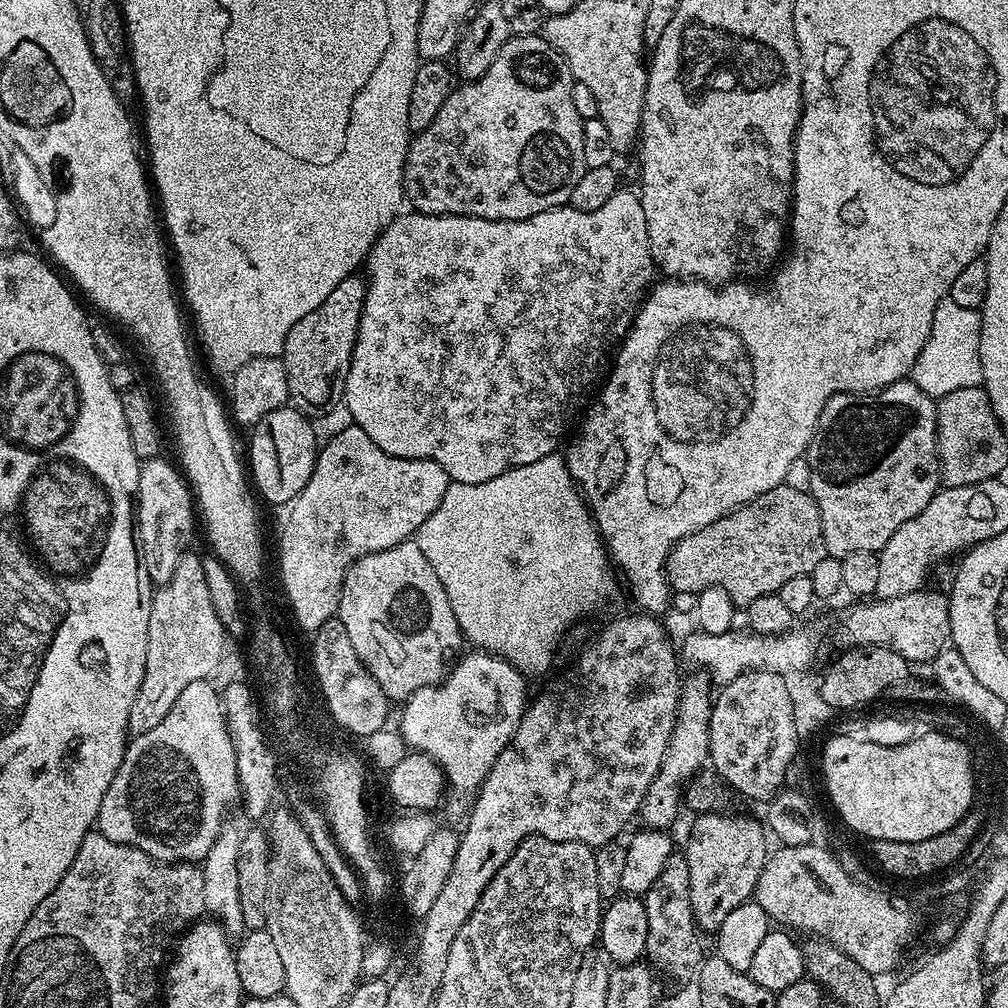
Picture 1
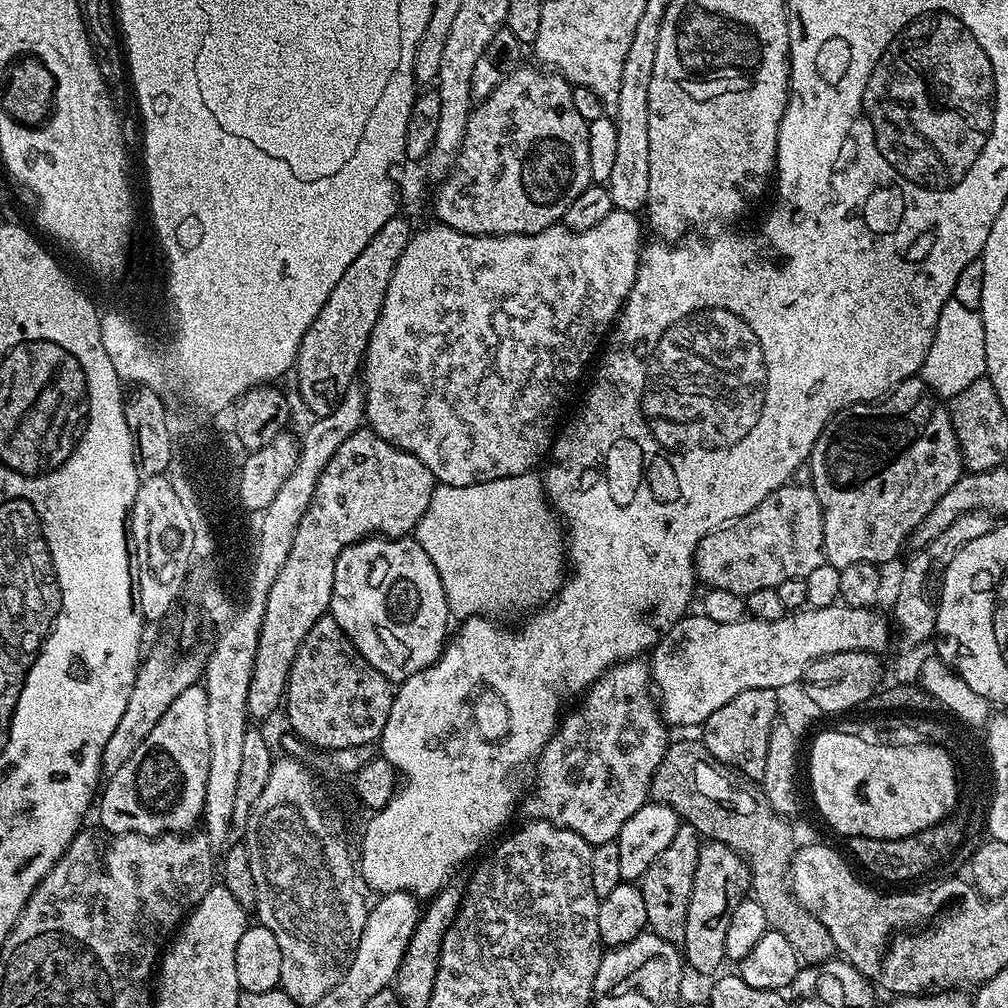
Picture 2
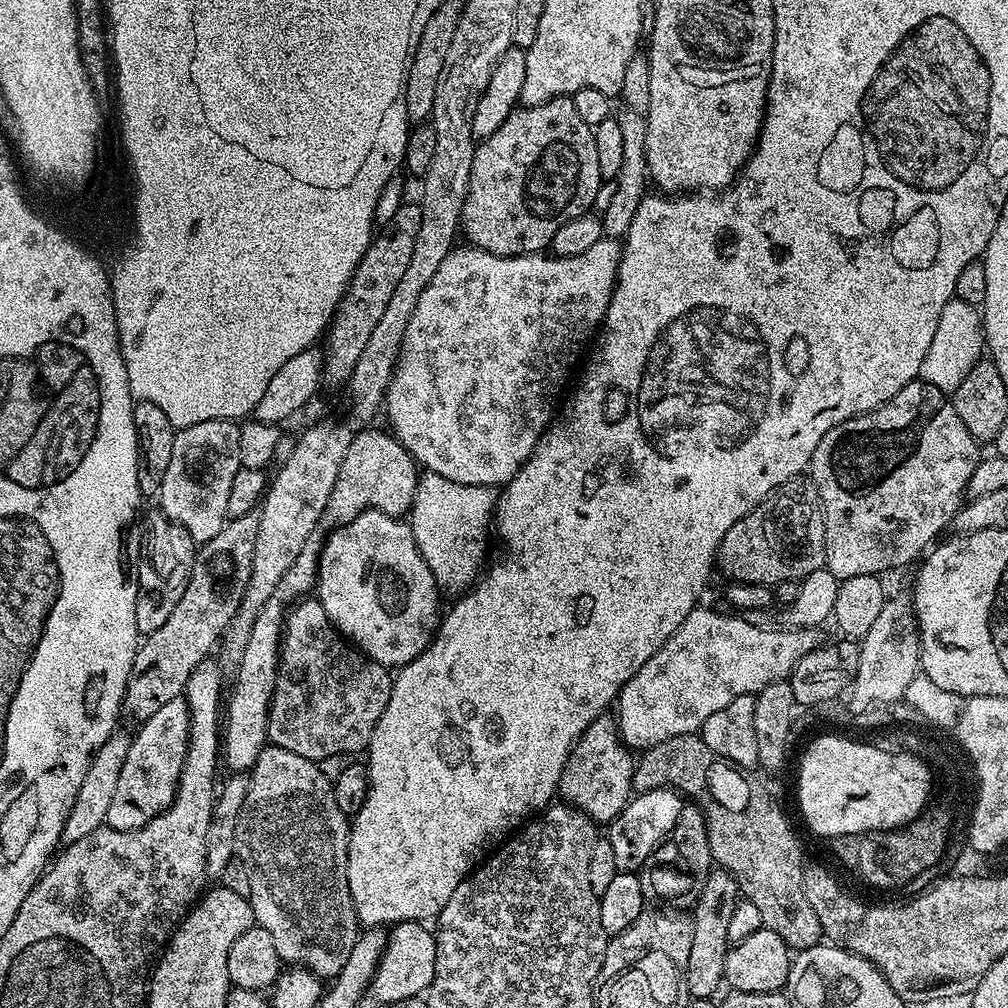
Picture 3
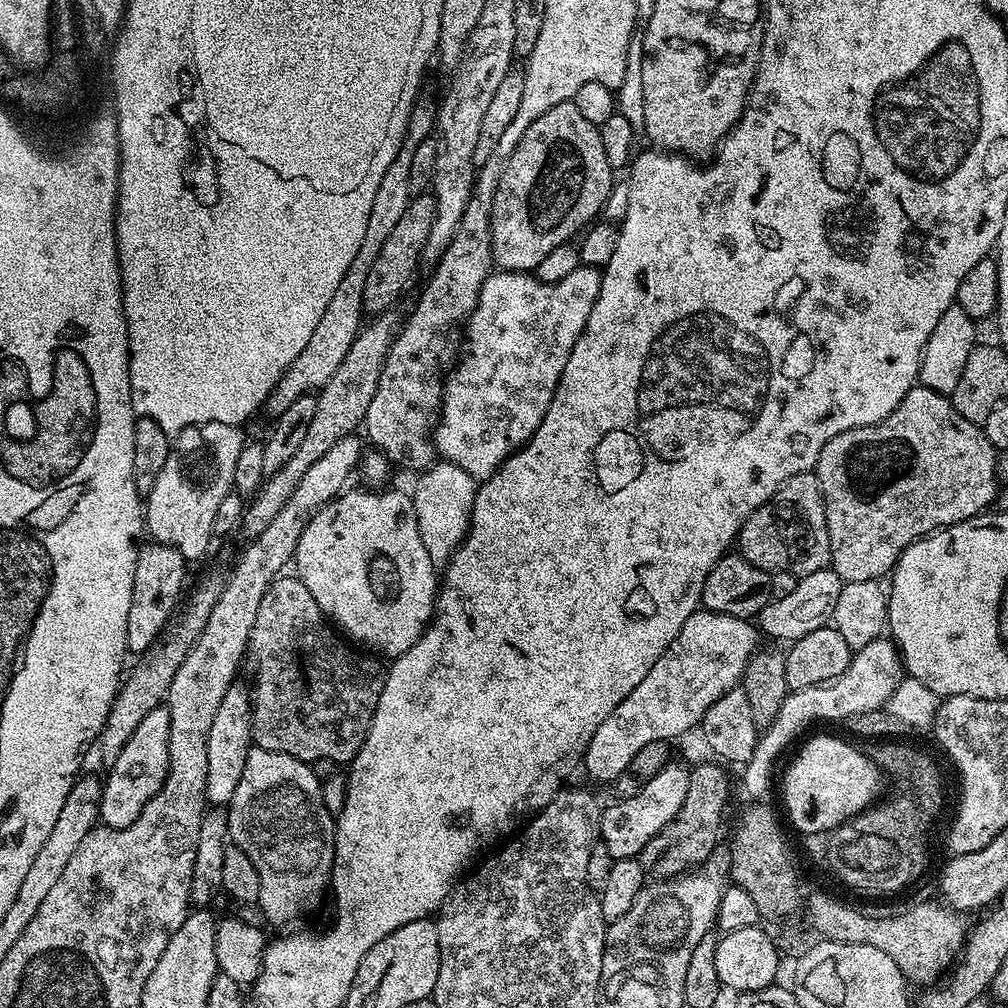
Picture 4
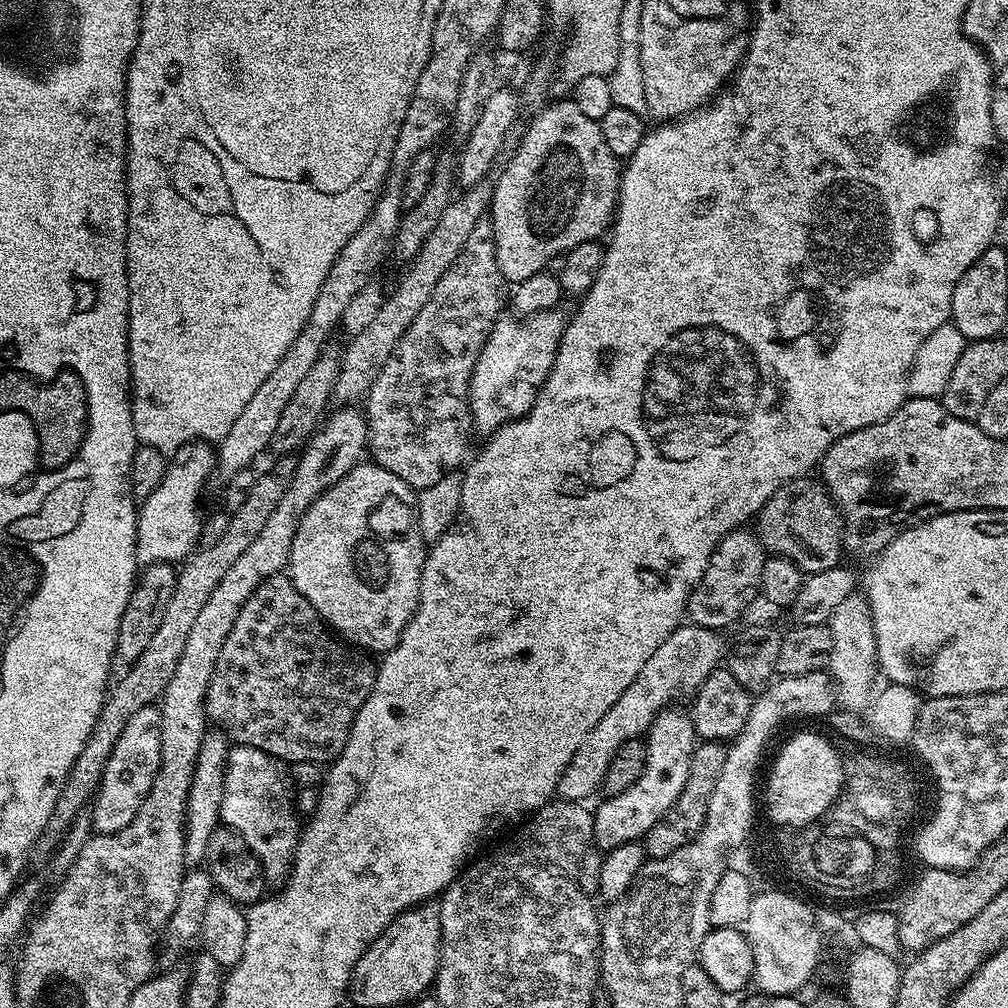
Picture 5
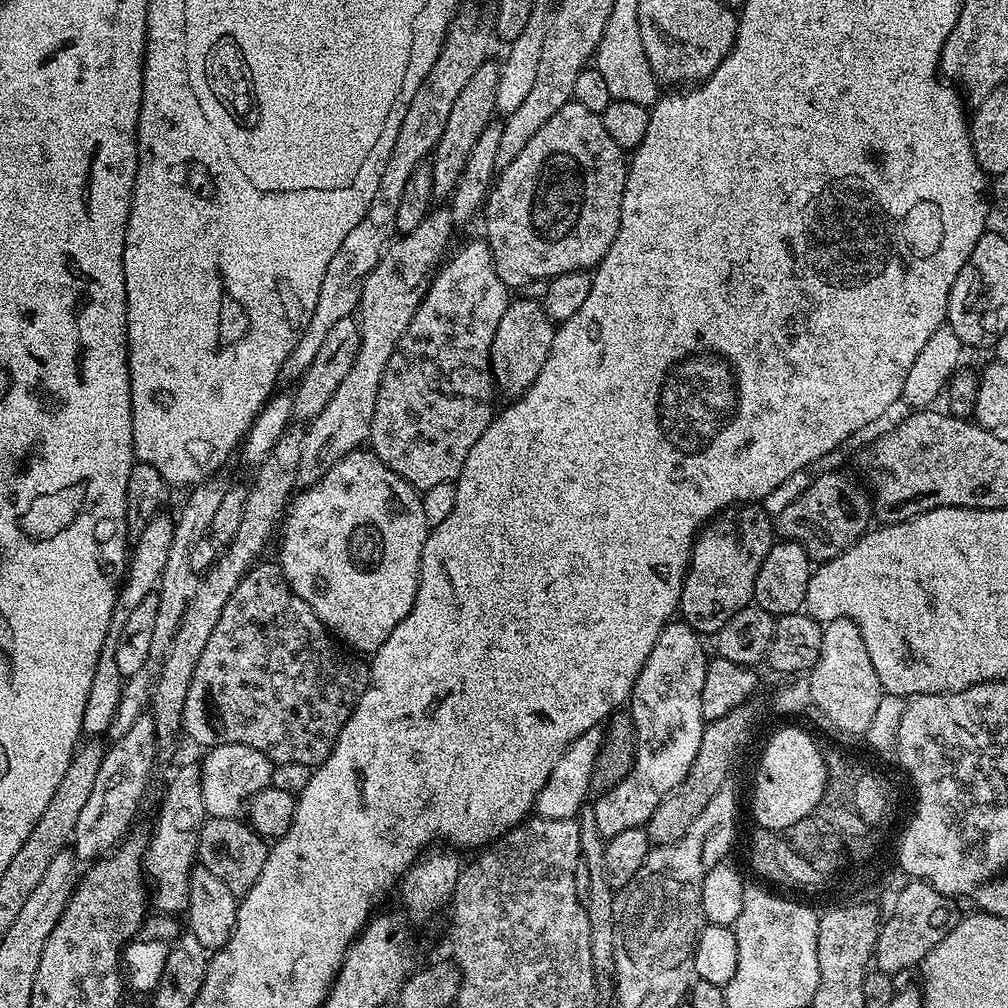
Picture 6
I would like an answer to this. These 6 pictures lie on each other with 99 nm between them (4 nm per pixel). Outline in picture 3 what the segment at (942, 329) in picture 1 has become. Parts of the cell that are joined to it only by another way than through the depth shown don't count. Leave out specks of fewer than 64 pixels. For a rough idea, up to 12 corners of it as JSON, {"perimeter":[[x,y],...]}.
{"perimeter":[[946,302],[919,379],[951,394],[985,355],[984,317]]}

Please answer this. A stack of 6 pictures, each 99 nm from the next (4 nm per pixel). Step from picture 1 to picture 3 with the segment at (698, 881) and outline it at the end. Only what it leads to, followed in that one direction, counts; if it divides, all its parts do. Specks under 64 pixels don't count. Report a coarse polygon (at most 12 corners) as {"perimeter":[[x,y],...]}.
{"perimeter":[[709,872],[691,909],[688,994],[724,984],[736,879]]}

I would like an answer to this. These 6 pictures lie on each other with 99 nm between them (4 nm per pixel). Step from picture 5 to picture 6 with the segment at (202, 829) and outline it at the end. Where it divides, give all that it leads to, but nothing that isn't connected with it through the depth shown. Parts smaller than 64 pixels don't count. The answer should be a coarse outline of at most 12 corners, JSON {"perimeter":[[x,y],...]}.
{"perimeter":[[200,769],[169,782],[146,848],[157,913],[187,909],[206,813]]}

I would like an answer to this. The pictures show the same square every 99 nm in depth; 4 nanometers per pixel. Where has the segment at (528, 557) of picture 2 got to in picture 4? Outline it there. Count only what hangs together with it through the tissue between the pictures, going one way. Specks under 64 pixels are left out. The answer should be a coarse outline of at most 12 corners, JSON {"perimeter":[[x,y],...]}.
{"perimeter":[[449,460],[410,488],[418,534],[444,566],[468,533],[478,482]]}

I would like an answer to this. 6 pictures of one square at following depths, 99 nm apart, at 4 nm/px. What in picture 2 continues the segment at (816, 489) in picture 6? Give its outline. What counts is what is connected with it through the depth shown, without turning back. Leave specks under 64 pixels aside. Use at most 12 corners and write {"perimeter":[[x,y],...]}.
{"perimeter":[[789,482],[702,540],[703,585],[746,598],[826,562],[821,504]]}

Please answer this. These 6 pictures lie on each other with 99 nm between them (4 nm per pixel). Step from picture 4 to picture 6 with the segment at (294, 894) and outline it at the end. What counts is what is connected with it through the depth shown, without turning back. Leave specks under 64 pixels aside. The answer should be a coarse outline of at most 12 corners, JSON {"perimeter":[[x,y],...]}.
{"perimeter":[[250,746],[207,749],[199,769],[209,817],[239,817],[272,784]]}

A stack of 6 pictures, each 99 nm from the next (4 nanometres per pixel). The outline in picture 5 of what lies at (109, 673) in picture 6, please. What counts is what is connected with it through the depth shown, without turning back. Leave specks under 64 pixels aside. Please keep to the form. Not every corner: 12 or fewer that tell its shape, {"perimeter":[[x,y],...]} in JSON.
{"perimeter":[[189,441],[138,508],[136,561],[195,551],[215,449]]}

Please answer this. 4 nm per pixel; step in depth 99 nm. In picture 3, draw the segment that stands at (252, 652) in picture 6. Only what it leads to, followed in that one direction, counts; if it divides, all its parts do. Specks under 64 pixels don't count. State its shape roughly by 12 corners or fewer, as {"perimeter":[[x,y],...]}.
{"perimeter":[[319,599],[284,617],[268,744],[363,753],[393,673]]}

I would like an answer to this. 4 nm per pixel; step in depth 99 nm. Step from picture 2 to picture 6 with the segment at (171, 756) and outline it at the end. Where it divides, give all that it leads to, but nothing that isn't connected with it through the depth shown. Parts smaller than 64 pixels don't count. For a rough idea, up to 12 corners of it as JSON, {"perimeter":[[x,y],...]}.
{"perimeter":[[151,715],[113,739],[78,817],[77,861],[111,853],[148,788]]}

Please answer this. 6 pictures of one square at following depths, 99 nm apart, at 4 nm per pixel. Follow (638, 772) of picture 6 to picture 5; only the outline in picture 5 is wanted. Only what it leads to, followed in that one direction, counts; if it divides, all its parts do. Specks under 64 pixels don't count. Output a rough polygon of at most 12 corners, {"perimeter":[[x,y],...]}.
{"perimeter":[[669,707],[646,733],[638,782],[601,799],[601,853],[643,841],[686,786],[697,740]]}

